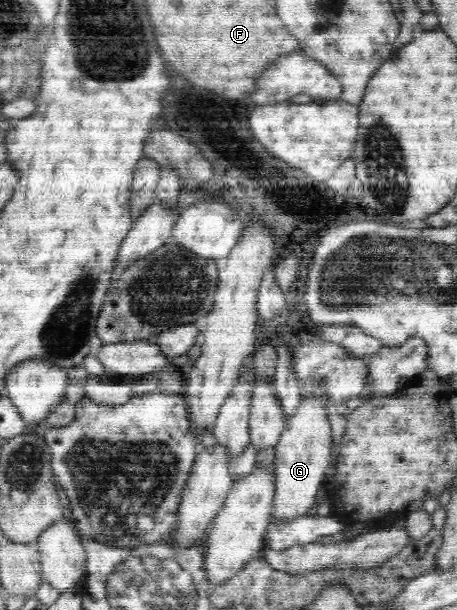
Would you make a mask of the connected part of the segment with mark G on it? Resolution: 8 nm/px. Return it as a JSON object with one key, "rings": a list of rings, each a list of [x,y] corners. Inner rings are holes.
{"rings":[[[312,397],[304,399],[302,405],[298,405],[296,414],[287,419],[285,431],[280,436],[276,449],[275,476],[276,487],[273,499],[271,517],[280,522],[292,522],[298,517],[305,517],[314,513],[316,495],[320,486],[328,483],[326,469],[331,463],[331,451],[333,449],[331,426],[328,416],[332,413],[326,411],[326,397]]]}

